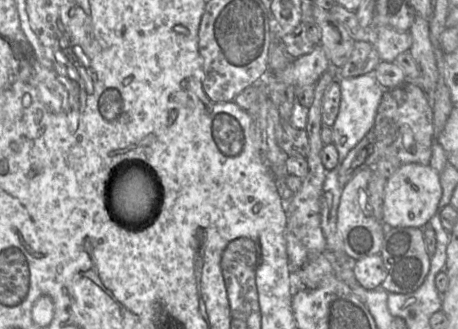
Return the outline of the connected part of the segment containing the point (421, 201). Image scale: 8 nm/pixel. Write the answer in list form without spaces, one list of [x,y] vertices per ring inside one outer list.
[[[402,164],[392,176],[386,179],[382,218],[384,225],[392,228],[423,228],[429,225],[442,197],[439,174],[430,165]]]

